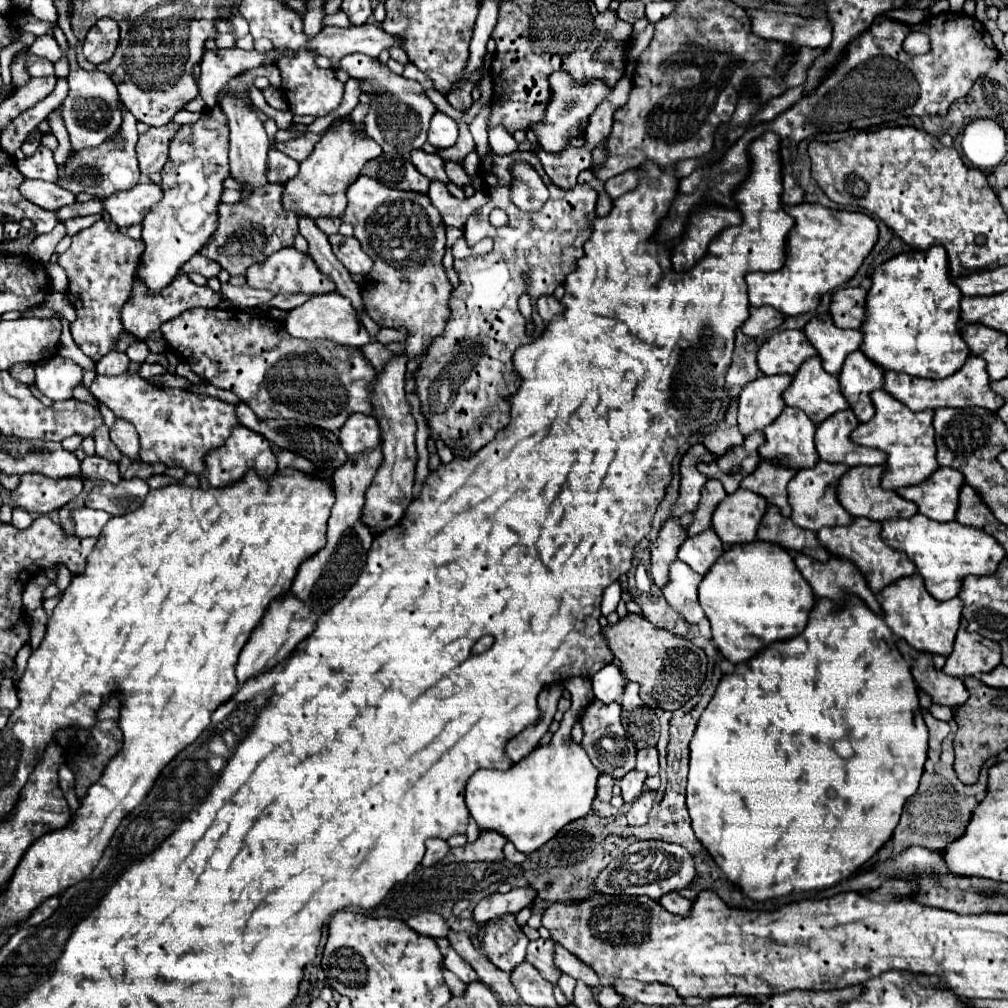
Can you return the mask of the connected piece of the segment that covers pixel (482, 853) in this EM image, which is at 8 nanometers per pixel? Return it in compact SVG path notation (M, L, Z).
M480 831L474 843L454 847L452 855L456 857L456 861L502 861L504 843L506 837L498 835L496 831Z

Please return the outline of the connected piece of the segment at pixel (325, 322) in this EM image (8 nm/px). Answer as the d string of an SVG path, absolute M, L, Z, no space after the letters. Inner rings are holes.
M334 291L326 295L316 295L308 299L304 305L290 309L284 317L284 327L290 335L300 339L334 339L336 343L342 343L342 345L364 347L366 343L370 343L370 335L354 313L356 309L352 307L350 299Z

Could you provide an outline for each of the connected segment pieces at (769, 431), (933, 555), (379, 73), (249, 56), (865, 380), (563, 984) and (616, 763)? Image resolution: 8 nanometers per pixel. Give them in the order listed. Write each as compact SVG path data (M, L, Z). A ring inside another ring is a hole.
M786 407L774 423L764 431L766 443L760 447L760 455L766 459L782 459L784 465L802 469L818 463L814 447L816 425L798 409Z
M918 513L910 519L884 521L882 527L884 541L894 549L906 551L906 555L912 559L918 573L922 575L926 589L938 601L958 597L962 591L962 581L968 575L984 577L996 573L1000 561L1006 557L1004 547L992 535L984 533L978 527L960 525L958 521L938 523Z
M362 53L348 55L346 59L342 59L340 67L352 79L360 81L362 93L372 95L370 111L364 119L364 127L366 127L366 133L384 149L384 153L394 153L394 141L410 141L410 135L418 135L418 127L428 127L432 115L436 113L436 107L426 97L420 83L392 73L388 65Z
M220 49L220 51L206 51L202 59L202 73L196 79L200 97L204 99L206 107L214 107L216 93L234 77L242 75L244 71L258 69L264 65L276 63L280 57L294 57L292 51L276 51L270 53L258 53L242 51L242 49Z
M854 351L846 357L840 371L840 387L858 419L870 421L876 413L870 393L884 387L884 371L876 363L870 363L862 351Z
M562 975L560 977L560 981L558 981L558 987L564 991L564 995L566 995L566 999L568 999L568 1003L572 1003L574 1001L574 997L572 997L572 993L574 993L574 987L576 987L576 981L574 979L570 979L570 975Z
M594 699L580 717L580 723L584 727L584 739L582 739L584 751L588 753L590 761L598 767L600 773L610 773L616 779L622 779L622 775L632 771L636 765L636 747L626 737L626 731L620 721L620 711L622 709L618 703L606 705L600 699Z

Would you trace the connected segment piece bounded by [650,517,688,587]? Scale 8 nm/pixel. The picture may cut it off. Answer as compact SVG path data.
M670 517L662 523L658 539L650 543L650 577L658 587L666 585L668 567L676 559L678 547L686 537L686 527L676 517Z

